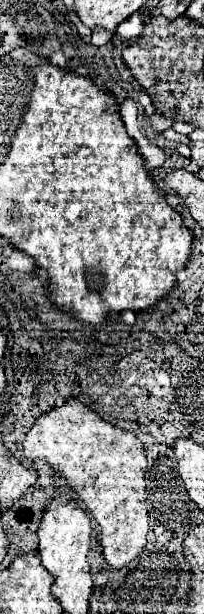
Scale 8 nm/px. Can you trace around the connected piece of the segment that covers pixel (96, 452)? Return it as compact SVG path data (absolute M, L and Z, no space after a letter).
M69 398L63 406L51 408L35 420L25 436L23 450L27 460L45 460L63 474L71 494L77 494L81 504L95 514L99 536L105 536L105 542L113 542L105 550L109 566L127 566L133 558L129 552L145 544L145 522L149 520L145 510L147 494L143 490L147 486L147 456L143 442L135 438L133 432L103 420L81 400Z

